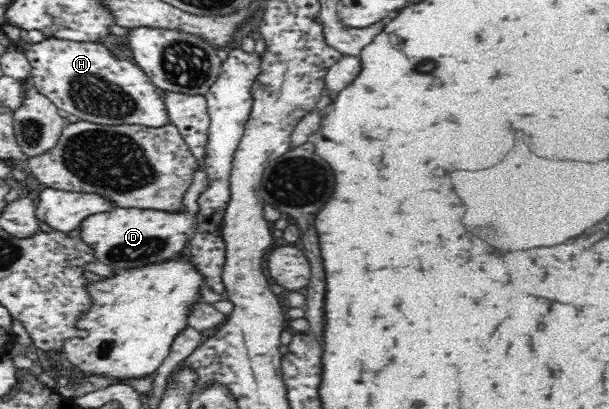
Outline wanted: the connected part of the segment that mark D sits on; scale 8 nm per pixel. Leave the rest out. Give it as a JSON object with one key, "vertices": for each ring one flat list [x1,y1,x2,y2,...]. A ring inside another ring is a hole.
{"vertices":[[202,167,194,173,192,185,184,193,184,209,180,211,158,211,157,209,114,207,102,213,95,213,80,225,80,240,92,248,94,258,110,265,113,270,123,270,160,263,176,257,185,249,186,243,195,235,194,216,199,210,197,202,200,193,208,189,208,176]]}

